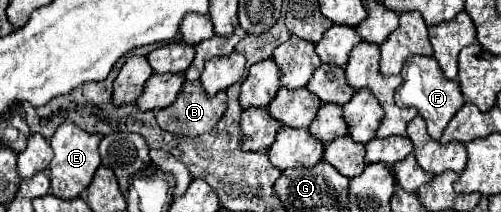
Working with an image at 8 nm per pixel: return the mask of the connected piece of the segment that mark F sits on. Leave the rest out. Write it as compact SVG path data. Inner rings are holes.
M409 56L401 70L403 84L397 88L397 104L401 108L417 108L417 112L427 122L427 132L431 138L439 140L449 120L455 116L455 112L465 104L465 98L461 94L459 82L445 78L443 70L439 68L437 60L433 56Z

